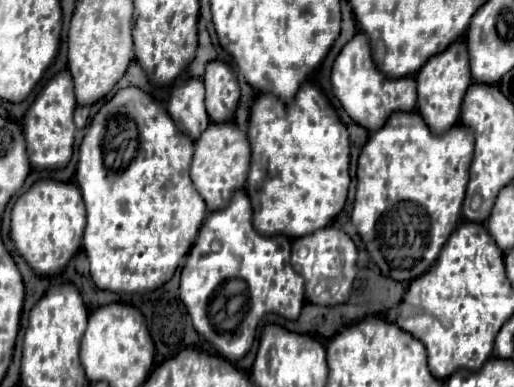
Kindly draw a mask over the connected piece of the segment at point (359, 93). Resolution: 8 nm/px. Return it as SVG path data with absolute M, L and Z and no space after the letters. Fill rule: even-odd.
M361 32L355 34L355 38L337 56L333 64L333 72L331 72L331 84L333 84L333 94L341 102L347 116L369 132L377 132L379 128L383 128L387 118L393 112L413 112L415 110L415 102L417 102L415 80L409 76L399 78L399 80L391 80L383 76L383 72L377 70L371 58L369 40Z

